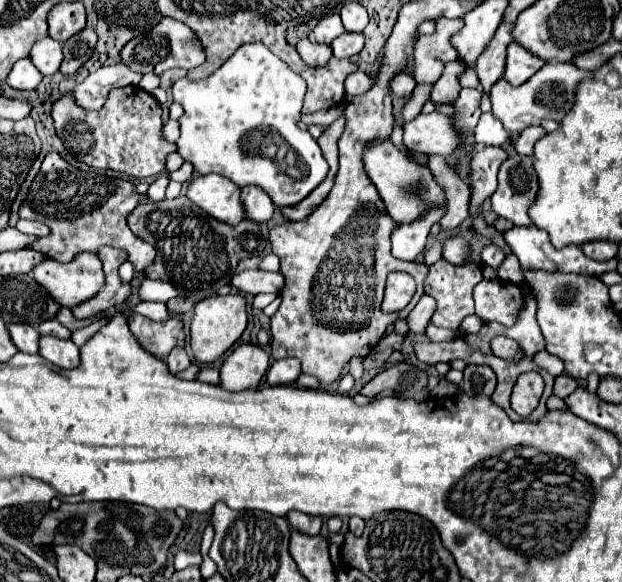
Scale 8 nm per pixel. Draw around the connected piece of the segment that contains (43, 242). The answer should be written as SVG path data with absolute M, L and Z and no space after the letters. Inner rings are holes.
M49 153L31 183L29 195L19 209L21 219L43 221L51 227L51 235L37 239L33 249L51 255L53 259L67 263L75 255L89 251L97 253L99 247L117 247L129 255L129 261L137 271L145 271L155 259L155 247L137 239L137 235L129 233L127 217L121 217L121 201L119 201L119 179L105 177L93 171L81 171L71 167L61 155ZM97 189L97 193L95 193ZM109 231L109 233L105 233Z

